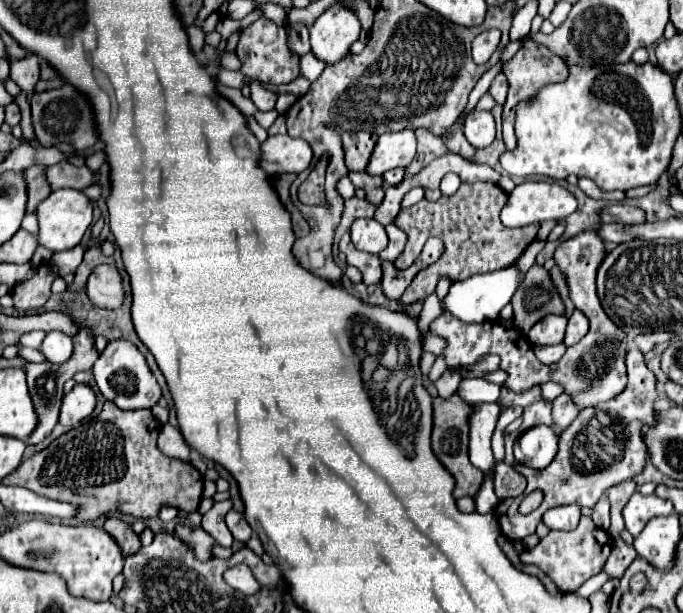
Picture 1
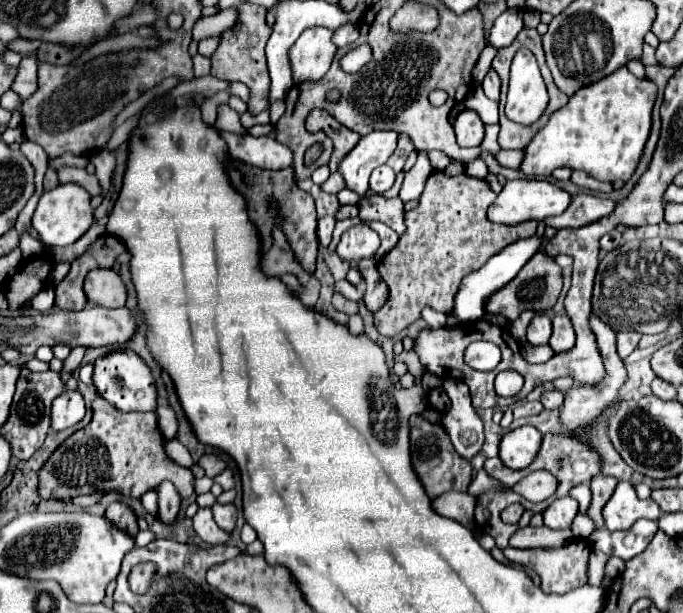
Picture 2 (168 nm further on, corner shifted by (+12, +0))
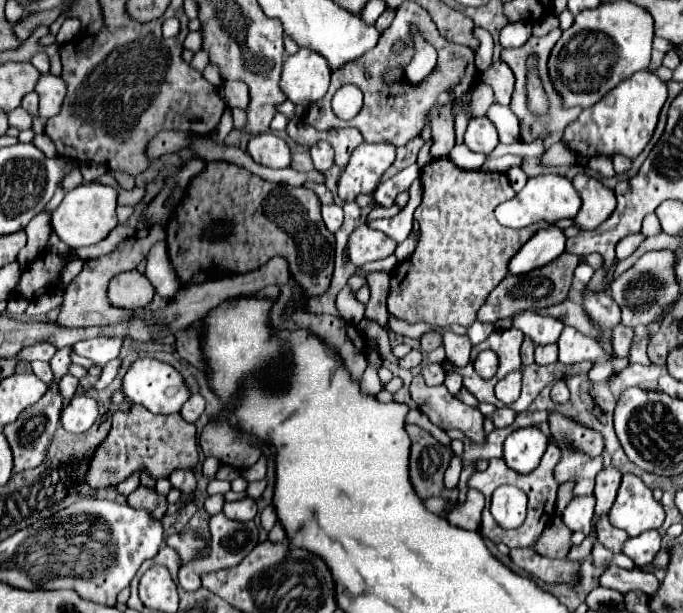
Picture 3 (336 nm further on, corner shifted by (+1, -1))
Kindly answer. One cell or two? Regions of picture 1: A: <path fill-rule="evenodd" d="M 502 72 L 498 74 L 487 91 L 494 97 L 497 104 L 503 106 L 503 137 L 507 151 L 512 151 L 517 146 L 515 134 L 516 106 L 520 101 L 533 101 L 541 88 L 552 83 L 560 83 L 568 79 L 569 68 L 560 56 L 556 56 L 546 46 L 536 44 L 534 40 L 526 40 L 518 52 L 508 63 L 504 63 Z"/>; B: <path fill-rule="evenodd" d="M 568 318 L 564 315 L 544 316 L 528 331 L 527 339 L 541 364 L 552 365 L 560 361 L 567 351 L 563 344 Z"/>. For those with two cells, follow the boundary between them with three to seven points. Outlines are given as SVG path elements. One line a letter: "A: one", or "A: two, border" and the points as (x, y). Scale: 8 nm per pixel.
A: two, border (503, 72), (508, 83), (506, 99), (503, 105)
B: two, border (562, 343), (547, 344), (533, 345)

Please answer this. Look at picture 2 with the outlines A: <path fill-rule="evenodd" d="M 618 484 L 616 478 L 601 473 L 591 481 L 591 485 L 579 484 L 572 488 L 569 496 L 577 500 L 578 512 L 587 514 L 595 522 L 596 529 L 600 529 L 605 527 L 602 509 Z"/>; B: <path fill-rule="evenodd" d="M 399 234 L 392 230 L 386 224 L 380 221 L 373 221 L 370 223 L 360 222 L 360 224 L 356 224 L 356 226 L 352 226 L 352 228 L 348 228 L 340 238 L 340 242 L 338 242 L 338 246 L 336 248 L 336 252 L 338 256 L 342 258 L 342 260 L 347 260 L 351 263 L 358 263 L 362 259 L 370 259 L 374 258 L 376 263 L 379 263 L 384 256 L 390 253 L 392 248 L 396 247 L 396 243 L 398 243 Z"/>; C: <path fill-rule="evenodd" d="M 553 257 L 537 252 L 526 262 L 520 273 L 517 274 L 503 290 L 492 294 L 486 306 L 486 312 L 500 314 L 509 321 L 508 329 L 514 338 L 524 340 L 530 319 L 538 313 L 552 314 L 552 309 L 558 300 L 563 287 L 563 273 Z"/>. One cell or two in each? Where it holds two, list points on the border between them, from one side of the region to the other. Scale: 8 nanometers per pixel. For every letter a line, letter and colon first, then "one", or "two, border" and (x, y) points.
A: two, border (591, 485), (590, 503), (587, 507), (587, 513)
B: two, border (369, 223), (369, 227), (380, 240), (373, 257)
C: two, border (538, 312), (535, 310), (525, 310), (509, 323)

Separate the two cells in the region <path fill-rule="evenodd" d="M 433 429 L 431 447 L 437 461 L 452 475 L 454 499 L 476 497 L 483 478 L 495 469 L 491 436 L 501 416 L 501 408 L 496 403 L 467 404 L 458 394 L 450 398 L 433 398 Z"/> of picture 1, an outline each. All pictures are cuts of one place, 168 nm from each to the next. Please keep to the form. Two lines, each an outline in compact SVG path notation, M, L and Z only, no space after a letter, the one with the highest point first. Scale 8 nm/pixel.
M454 394L447 399L433 398L432 409L431 447L437 461L452 475L453 482L455 482L452 495L454 499L462 497L474 498L482 485L485 474L479 468L475 468L469 460L469 418L472 412L472 405L464 402L458 394Z
M496 403L472 405L469 418L469 460L485 475L492 474L495 469L490 441L500 416L501 408Z

